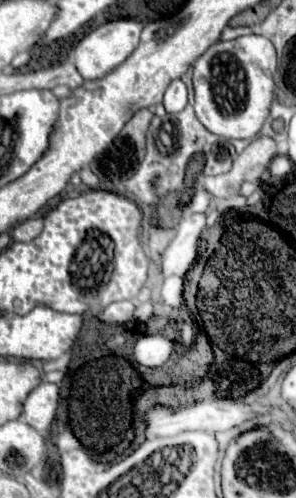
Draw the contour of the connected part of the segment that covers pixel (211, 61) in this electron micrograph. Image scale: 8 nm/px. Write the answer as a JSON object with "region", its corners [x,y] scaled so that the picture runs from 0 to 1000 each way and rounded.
{"region":[[[814,72],[780,84],[720,88],[652,129],[659,229],[672,245],[706,265],[787,281],[868,273],[889,245],[909,237],[929,137],[929,96],[895,72]]]}

